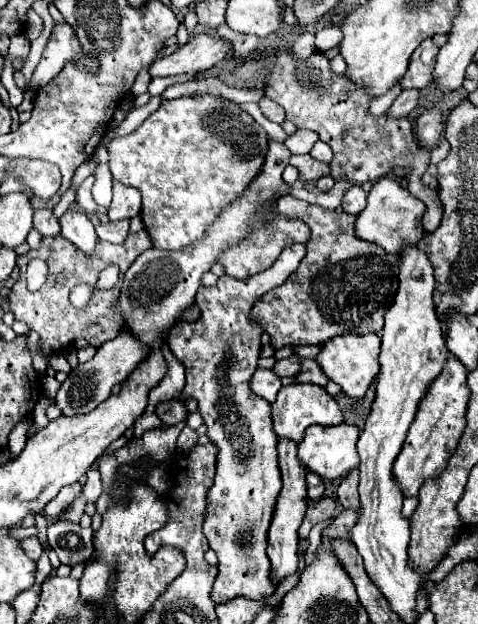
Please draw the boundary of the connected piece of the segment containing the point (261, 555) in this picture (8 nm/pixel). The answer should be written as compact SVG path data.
M290 245L280 253L276 263L248 279L232 279L228 275L222 275L216 285L212 287L200 287L196 295L196 305L200 307L202 315L194 323L176 323L170 329L168 345L178 361L186 367L186 387L182 391L182 399L194 397L198 401L198 411L204 417L204 423L208 427L208 437L218 447L218 461L216 461L216 477L214 485L208 491L208 511L204 519L204 535L210 543L210 549L218 555L218 577L212 587L212 601L216 605L226 603L234 597L248 597L254 601L264 601L266 597L274 595L276 583L272 581L272 567L270 559L266 555L266 533L268 525L272 521L274 503L280 493L280 467L278 467L278 453L276 443L278 437L272 431L272 417L270 417L270 403L262 397L256 397L250 389L252 373L258 367L260 359L260 337L262 329L250 319L252 305L270 289L280 287L300 265L304 257L304 245Z

